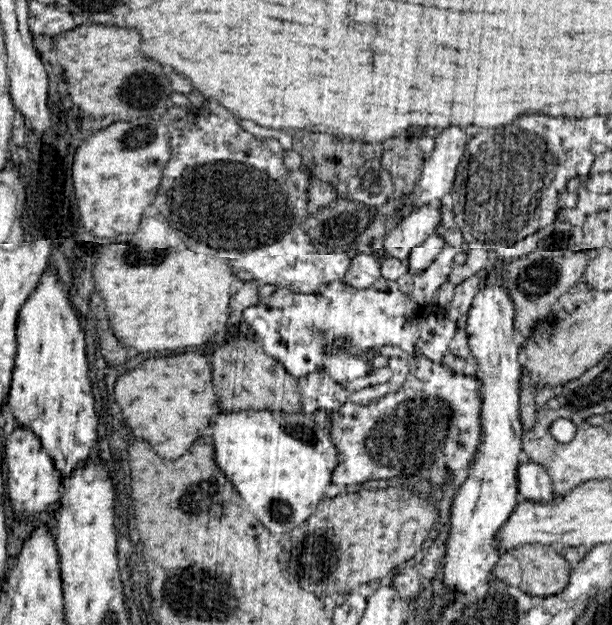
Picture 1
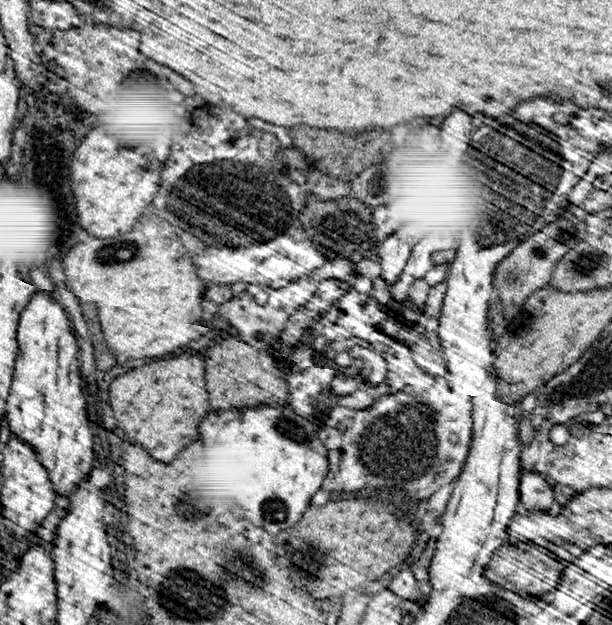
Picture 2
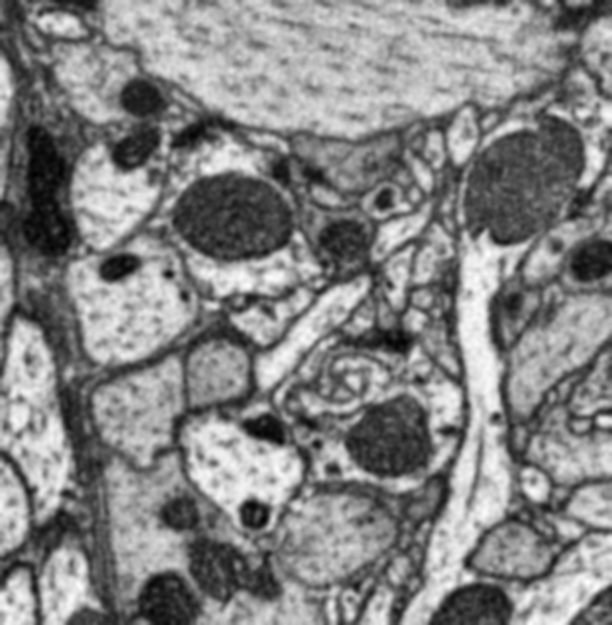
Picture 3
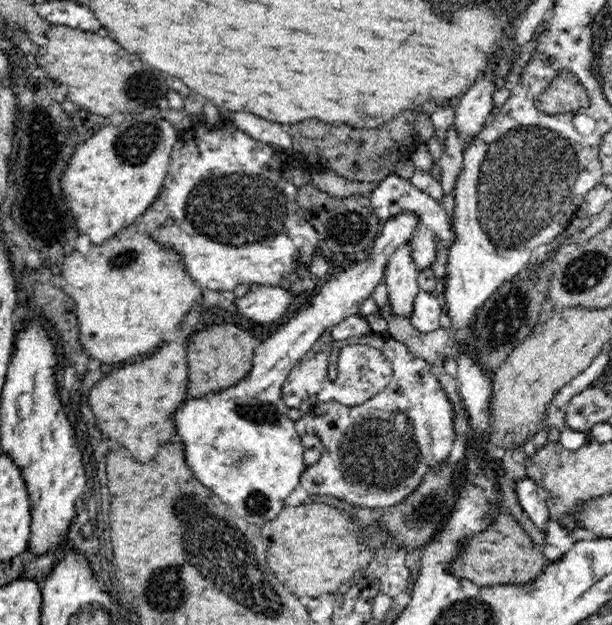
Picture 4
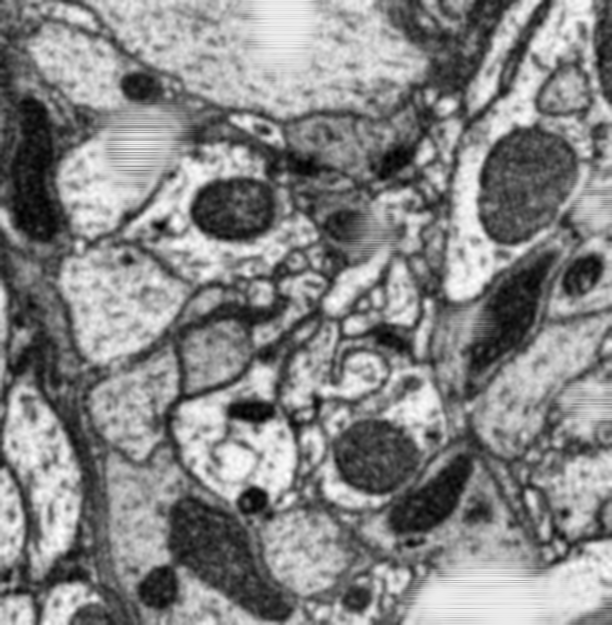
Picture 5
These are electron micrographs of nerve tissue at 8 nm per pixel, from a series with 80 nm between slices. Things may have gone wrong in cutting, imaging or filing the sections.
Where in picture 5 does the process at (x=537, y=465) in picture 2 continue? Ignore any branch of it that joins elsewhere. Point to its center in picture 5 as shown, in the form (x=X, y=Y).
(x=576, y=485)

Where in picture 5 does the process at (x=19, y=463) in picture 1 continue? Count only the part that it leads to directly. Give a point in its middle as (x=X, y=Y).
(x=5, y=521)

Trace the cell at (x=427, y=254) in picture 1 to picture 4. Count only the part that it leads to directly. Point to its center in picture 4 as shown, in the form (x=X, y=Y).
(x=401, y=279)

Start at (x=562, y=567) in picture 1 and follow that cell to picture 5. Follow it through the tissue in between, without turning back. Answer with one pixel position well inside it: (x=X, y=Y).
(x=454, y=515)

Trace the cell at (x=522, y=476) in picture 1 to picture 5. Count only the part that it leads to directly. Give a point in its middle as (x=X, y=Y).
(x=535, y=502)

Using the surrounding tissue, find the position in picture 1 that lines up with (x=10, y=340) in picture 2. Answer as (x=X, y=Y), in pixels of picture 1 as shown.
(x=13, y=337)

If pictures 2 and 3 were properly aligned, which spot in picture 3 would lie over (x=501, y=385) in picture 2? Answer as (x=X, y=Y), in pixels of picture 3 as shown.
(x=518, y=379)

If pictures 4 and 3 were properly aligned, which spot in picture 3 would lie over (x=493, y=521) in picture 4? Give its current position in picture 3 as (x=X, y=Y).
(x=499, y=512)

